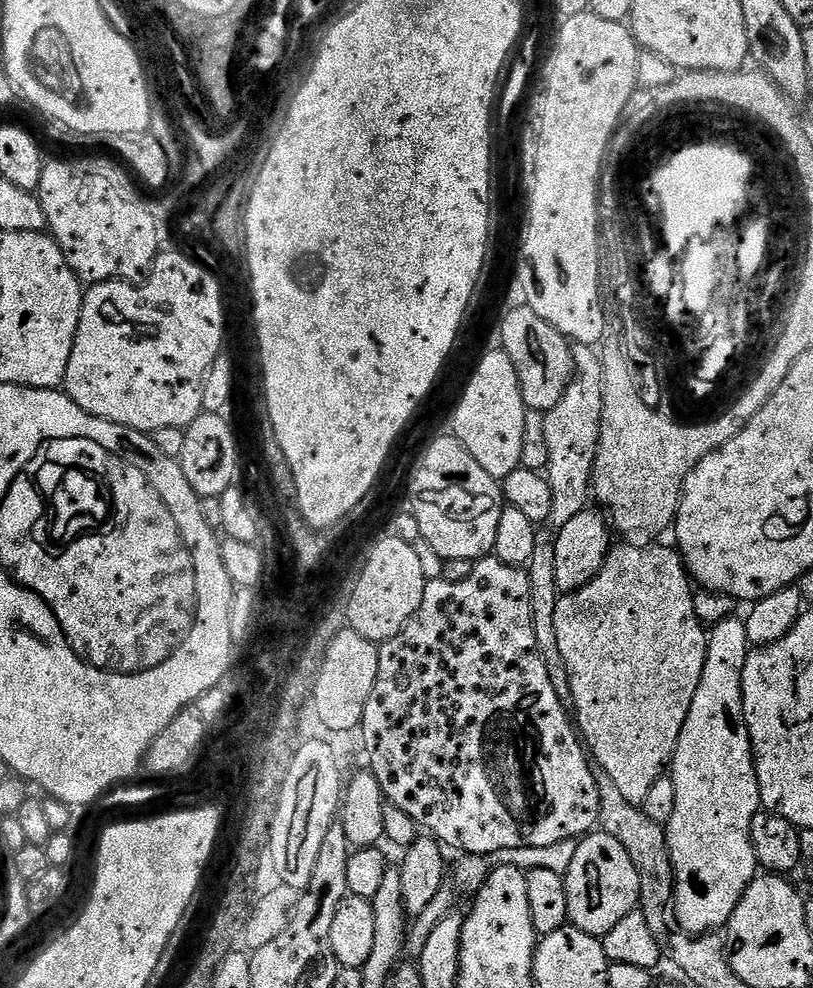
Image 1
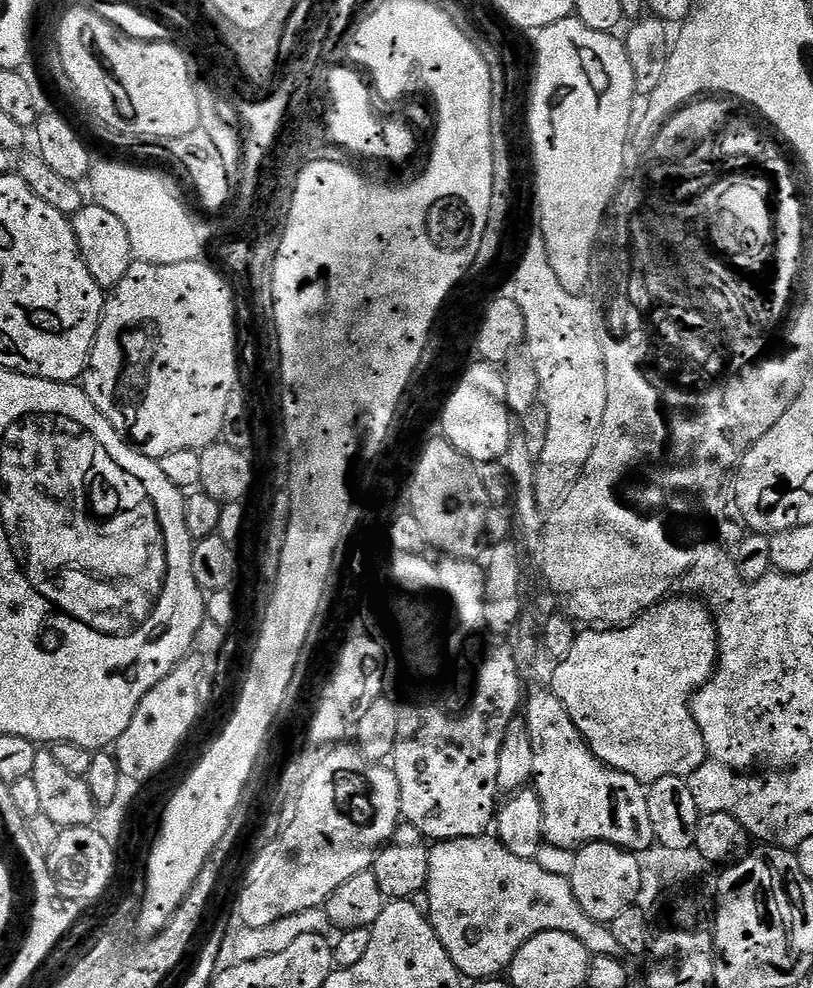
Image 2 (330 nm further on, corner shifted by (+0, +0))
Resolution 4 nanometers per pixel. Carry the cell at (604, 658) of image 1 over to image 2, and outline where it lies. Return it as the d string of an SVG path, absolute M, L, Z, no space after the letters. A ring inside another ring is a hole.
M683 595L661 600L627 626L581 631L570 654L559 661L550 689L558 702L566 706L570 722L574 722L588 749L607 768L630 774L630 778L645 786L671 776L690 778L708 757L704 735L698 730L692 713L692 697L716 673L720 643L716 622L707 604L699 598Z

